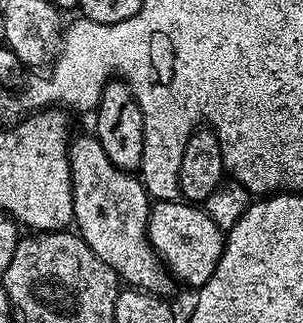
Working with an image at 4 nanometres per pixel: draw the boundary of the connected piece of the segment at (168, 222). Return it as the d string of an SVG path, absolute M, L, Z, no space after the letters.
M182 199L161 200L151 205L147 237L151 240L155 251L158 252L160 260L167 265L167 271L172 277L179 282L184 280L185 283L192 284L192 289L198 290L205 282L209 282L213 270L217 270L217 262L221 262L225 232L224 229L219 228L213 218L209 218L209 214L202 207L191 202L184 202Z

